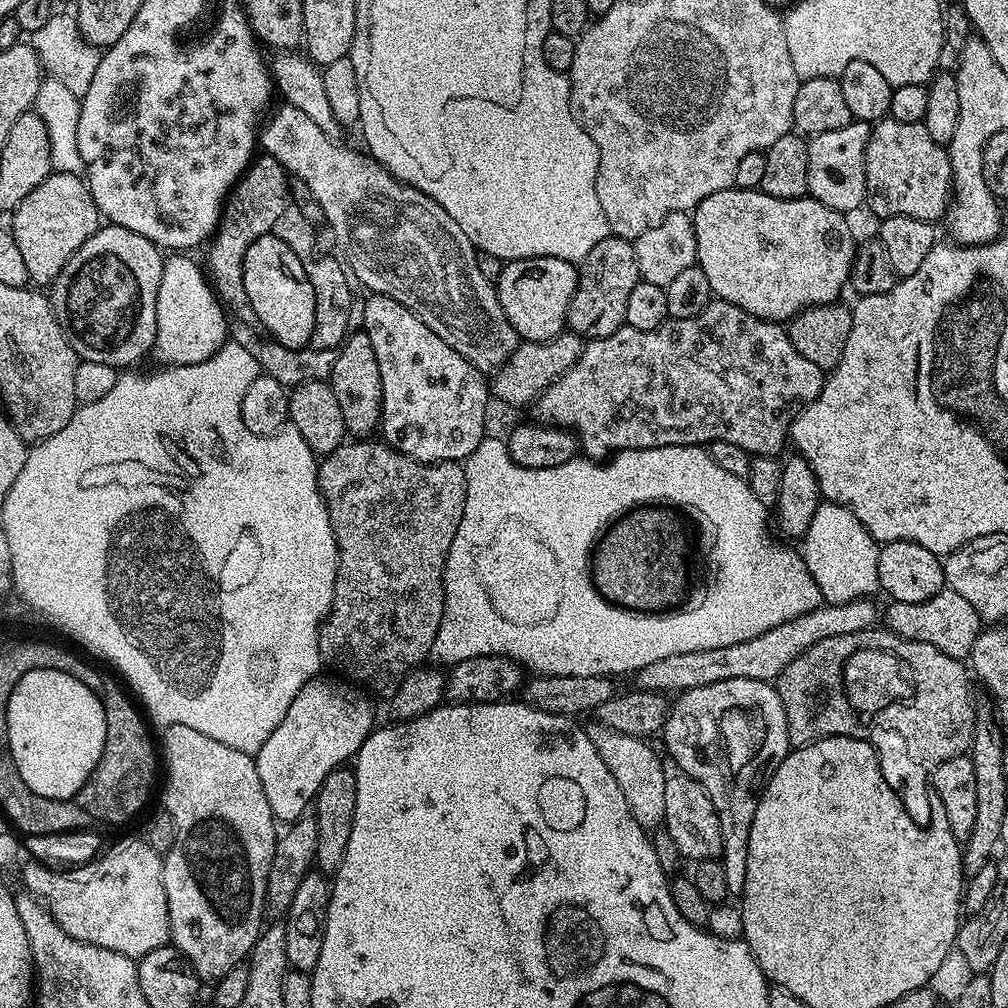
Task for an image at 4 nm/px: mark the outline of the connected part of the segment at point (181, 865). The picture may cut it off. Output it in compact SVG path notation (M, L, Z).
M175 724L163 729L162 735L162 764L168 767L162 808L174 818L176 831L174 846L162 856L170 944L191 962L201 981L217 982L257 947L265 923L267 874L274 857L278 824L270 810L270 802L266 802L266 790L262 790L256 761L249 753L222 746L222 742L206 738L206 734L191 726Z

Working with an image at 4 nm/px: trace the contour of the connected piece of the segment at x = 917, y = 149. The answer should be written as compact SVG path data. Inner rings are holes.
M891 118L875 121L866 142L866 208L876 215L905 216L929 222L947 213L952 199L952 171L947 147L934 138L921 122L898 122Z

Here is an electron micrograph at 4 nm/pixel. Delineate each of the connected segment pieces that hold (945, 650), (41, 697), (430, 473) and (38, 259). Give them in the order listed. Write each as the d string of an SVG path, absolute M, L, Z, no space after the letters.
M945 587L943 592L934 594L934 598L930 598L926 602L898 602L897 600L892 600L889 605L889 608L887 609L885 607L882 612L883 623L886 625L889 632L895 632L897 636L910 638L914 642L930 642L930 646L935 646L937 650L942 650L942 654L950 654L950 658L954 658L955 660L963 661L965 658L971 657L974 642L980 637L982 631L982 621L978 610L974 610L974 606L970 606L970 602L966 602L966 598L962 598L962 594L958 594L953 588Z
M43 666L30 670L14 686L8 704L8 736L7 751L10 753L13 766L18 774L22 774L22 782L42 794L45 798L70 800L77 796L94 766L98 766L98 758L102 758L102 750L106 742L106 714L103 702L93 689L55 666Z
M360 438L355 442L339 444L319 461L316 470L320 495L323 496L324 504L328 507L328 517L332 523L336 545L340 551L340 564L336 567L336 585L332 595L332 608L328 611L327 616L323 617L318 646L320 647L321 661L327 667L329 664L336 674L343 677L345 681L367 690L369 693L391 694L396 691L397 686L406 678L408 672L429 659L434 646L434 634L438 634L438 626L442 622L442 610L444 609L444 563L448 557L450 546L454 542L454 534L458 534L458 522L462 522L462 506L466 502L466 478L464 477L463 463L451 460L441 464L423 464L394 450L388 444L383 442L375 444L374 441L375 439L372 438Z
M53 171L34 191L26 194L10 220L14 242L18 242L18 251L26 261L29 281L36 286L51 285L78 246L102 227L100 211L87 183L74 172Z

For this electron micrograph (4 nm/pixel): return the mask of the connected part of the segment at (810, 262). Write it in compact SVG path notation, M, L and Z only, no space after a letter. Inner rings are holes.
M735 186L727 188L726 190L718 190L718 194L710 194L710 198L702 198L702 202L698 202L698 206L692 209L690 213L692 217L692 225L694 226L694 238L696 239L696 264L702 270L702 274L706 274L706 278L710 282L710 290L712 291L713 297L717 300L725 300L726 302L730 302L734 306L738 306L742 310L746 310L750 314L754 314L760 320L771 320L773 322L787 322L792 319L793 316L796 316L802 310L806 310L807 308L813 308L814 306L818 306L819 304L831 304L833 302L839 301L841 299L840 291L843 288L846 288L846 285L849 283L848 275L850 274L850 270L852 269L852 259L854 258L854 254L856 253L856 245L857 241L855 239L852 240L852 228L848 225L849 217L845 215L843 212L839 212L838 210L834 210L830 206L826 206L822 202L818 202L817 200L813 200L811 196L799 196L798 198L794 198L791 200L790 198L774 198L770 194L766 194L765 192L760 191L759 188L737 188Z

